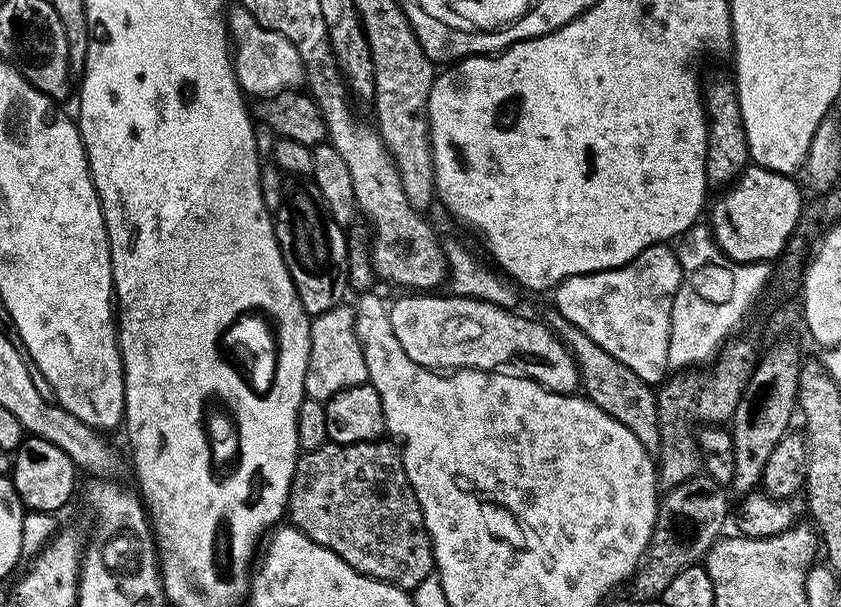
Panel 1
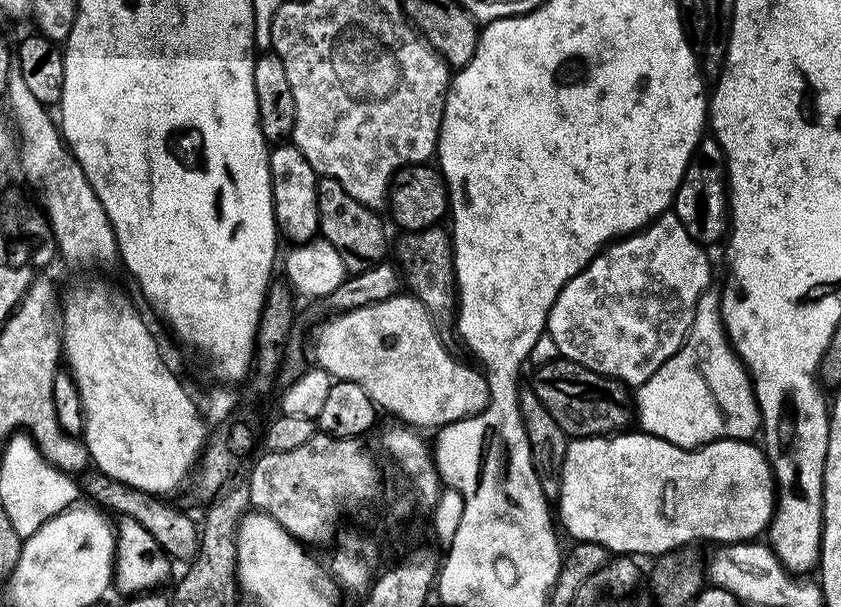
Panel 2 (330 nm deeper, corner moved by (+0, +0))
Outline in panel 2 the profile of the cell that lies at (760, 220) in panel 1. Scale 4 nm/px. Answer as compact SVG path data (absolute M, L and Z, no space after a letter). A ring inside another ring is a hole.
M714 138L701 139L692 161L686 166L682 182L676 191L674 211L686 226L690 238L698 243L711 246L726 232L726 180L722 175L722 153L720 143Z

